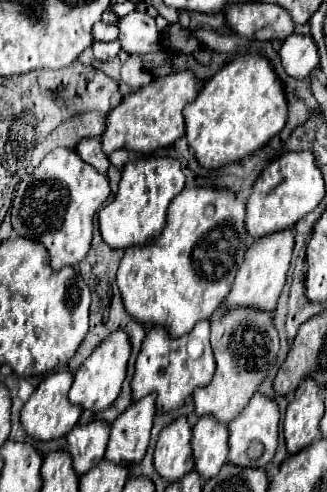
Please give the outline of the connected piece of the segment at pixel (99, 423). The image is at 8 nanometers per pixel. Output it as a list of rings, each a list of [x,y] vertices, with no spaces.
[[[94,420],[86,426],[76,426],[68,434],[68,452],[74,460],[74,470],[78,474],[94,468],[106,452],[110,438],[110,424],[104,420]]]

